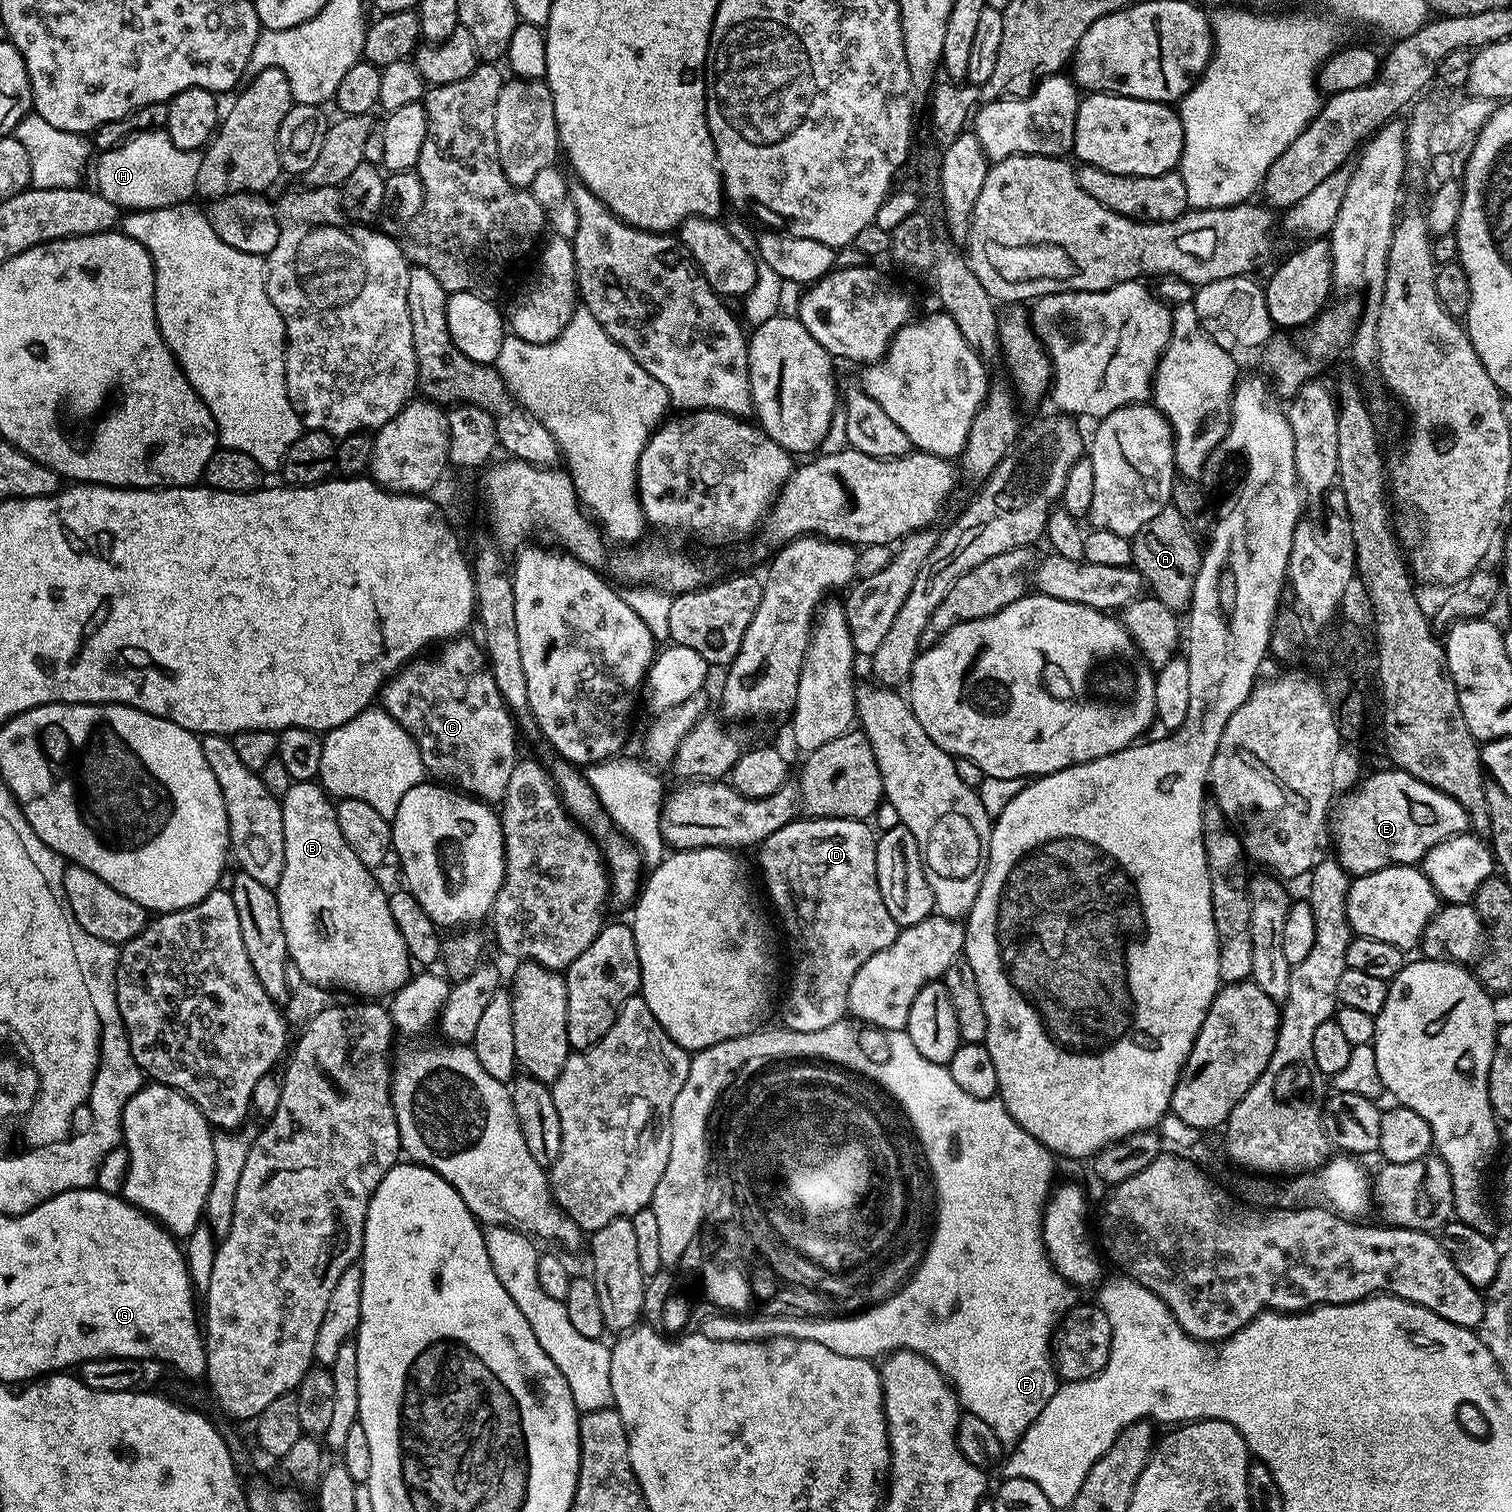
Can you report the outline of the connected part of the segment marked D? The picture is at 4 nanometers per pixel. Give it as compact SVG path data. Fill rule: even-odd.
M797 818L790 821L782 830L774 830L770 838L766 838L758 845L760 852L760 872L764 875L764 888L768 891L767 903L776 907L780 915L780 924L784 927L784 936L788 939L788 952L792 955L792 977L788 980L788 993L784 996L783 1027L792 1032L814 1034L814 1030L826 1030L826 1026L834 1026L838 1021L845 1019L848 1012L848 995L850 982L854 982L854 974L858 974L861 966L866 966L866 961L874 958L878 950L886 950L894 942L898 925L894 918L890 918L890 910L886 910L886 902L882 902L882 890L878 890L876 877L876 841L877 833L872 833L871 823L863 820L818 820L815 818Z

